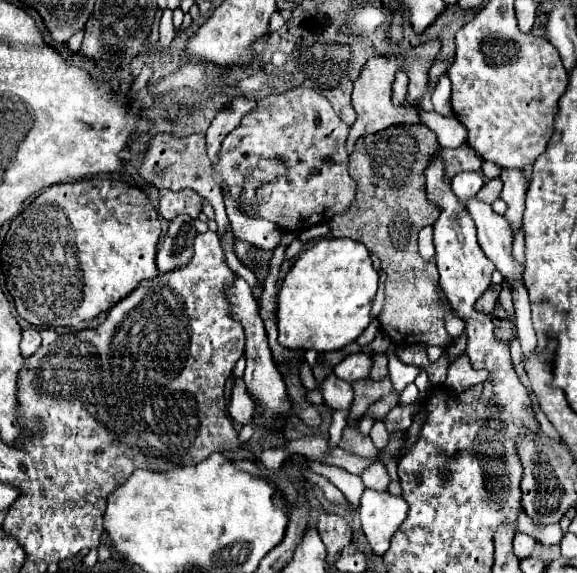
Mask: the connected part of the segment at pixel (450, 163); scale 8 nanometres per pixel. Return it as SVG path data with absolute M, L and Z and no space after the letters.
M466 143L458 149L442 149L442 157L448 167L448 177L454 177L460 171L478 171L482 165L482 159Z

